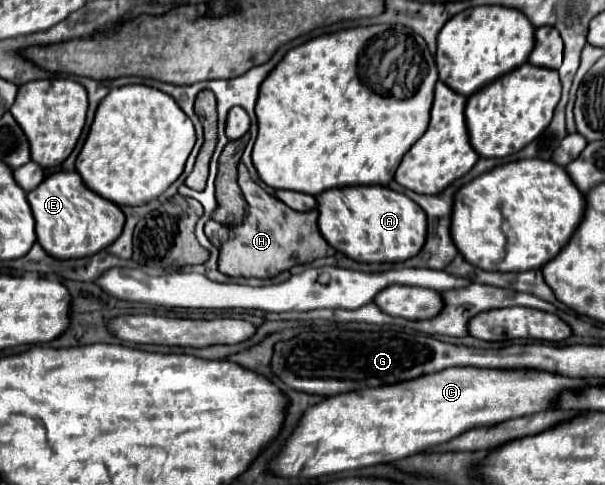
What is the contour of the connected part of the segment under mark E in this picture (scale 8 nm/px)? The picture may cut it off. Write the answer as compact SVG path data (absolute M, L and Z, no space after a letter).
M61 170L51 174L33 192L27 194L27 200L35 218L37 242L53 258L69 260L93 256L95 252L107 248L123 232L125 214L121 208L91 192L77 172Z

